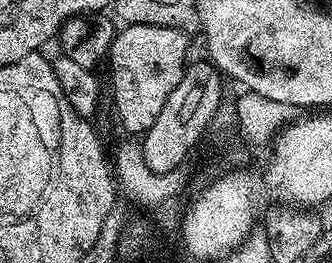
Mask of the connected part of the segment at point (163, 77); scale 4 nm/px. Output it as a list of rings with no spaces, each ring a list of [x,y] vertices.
[[[124,25],[112,41],[108,61],[112,65],[112,101],[124,124],[125,134],[142,135],[154,127],[154,119],[162,111],[170,91],[178,87],[189,64],[189,34],[170,27]]]

